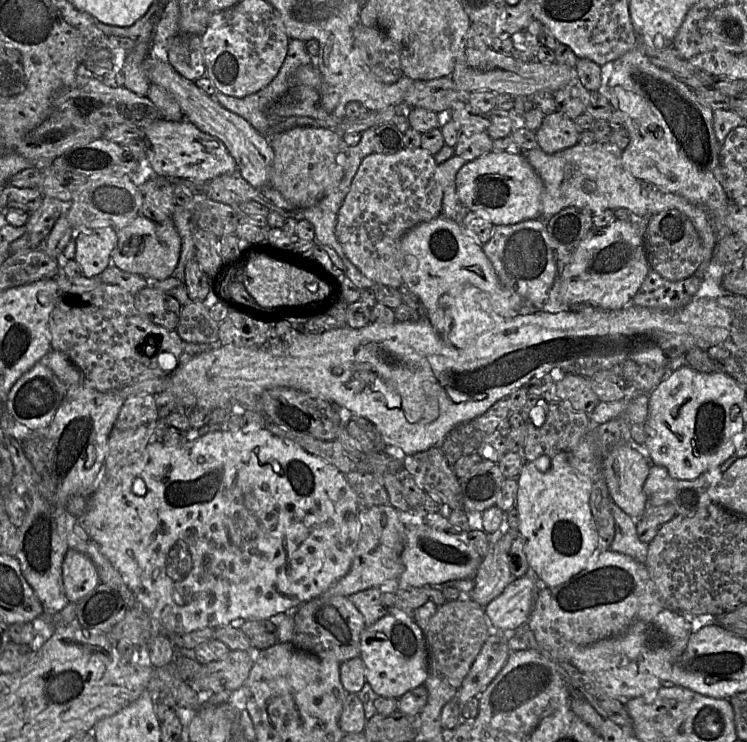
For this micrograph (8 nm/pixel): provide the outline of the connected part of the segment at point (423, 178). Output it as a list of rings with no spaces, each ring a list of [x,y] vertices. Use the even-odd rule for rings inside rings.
[[[404,148],[395,154],[373,153],[361,162],[338,212],[335,231],[346,257],[364,276],[376,284],[396,289],[403,284],[398,269],[398,250],[402,237],[416,225],[441,214],[443,190],[436,180],[437,166],[434,155],[422,148]]]

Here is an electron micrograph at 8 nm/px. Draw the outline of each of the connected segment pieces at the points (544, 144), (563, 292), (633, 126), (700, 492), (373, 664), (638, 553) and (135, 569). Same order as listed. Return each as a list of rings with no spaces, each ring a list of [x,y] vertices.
[[[559,111],[545,115],[536,130],[538,147],[547,154],[555,154],[579,143],[581,130],[575,121]]]
[[[616,219],[605,227],[593,227],[557,278],[558,301],[567,306],[586,303],[605,310],[622,309],[630,305],[649,269],[645,235],[636,221]]]
[[[639,46],[601,66],[601,78],[601,87],[598,91],[608,99],[615,111],[619,111],[630,137],[627,148],[619,152],[624,169],[634,178],[652,183],[660,191],[677,194],[701,206],[717,225],[719,236],[728,232],[726,217],[730,213],[731,202],[722,186],[720,166],[722,146],[714,132],[713,110],[703,105],[694,90],[669,71],[652,64]]]
[[[650,464],[643,486],[647,505],[672,504],[677,515],[693,516],[712,503],[706,472],[694,480],[672,478],[663,466]]]
[[[387,614],[377,620],[370,626],[365,626],[364,631],[361,635],[360,639],[360,658],[362,659],[365,667],[365,677],[366,682],[372,687],[373,691],[380,697],[387,697],[387,698],[396,698],[399,699],[403,694],[411,689],[415,689],[420,685],[423,685],[425,680],[429,675],[428,670],[428,655],[427,655],[427,646],[425,641],[425,633],[419,627],[419,625],[415,622],[413,618],[396,618],[391,614]]]
[[[612,499],[611,511],[614,518],[615,536],[610,550],[644,563],[648,553],[648,544],[639,540],[636,532],[636,521],[619,508]]]
[[[267,429],[213,432],[180,447],[167,447],[162,442],[152,441],[136,462],[104,475],[89,500],[84,513],[77,519],[121,574],[138,604],[169,632],[175,633],[269,619],[279,613],[295,611],[303,603],[320,597],[349,571],[359,534],[360,504],[345,475],[334,465]]]

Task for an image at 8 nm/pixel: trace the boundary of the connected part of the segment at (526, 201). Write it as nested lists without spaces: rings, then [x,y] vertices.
[[[491,151],[475,160],[466,162],[456,175],[456,192],[459,203],[465,205],[469,212],[475,211],[485,215],[494,226],[539,219],[543,190],[542,180],[522,152]]]

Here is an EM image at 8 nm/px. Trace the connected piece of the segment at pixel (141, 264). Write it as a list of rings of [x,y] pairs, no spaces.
[[[138,215],[128,225],[119,229],[117,236],[117,246],[111,256],[113,265],[123,271],[141,275],[149,281],[164,280],[174,274],[182,245],[172,219],[156,223]]]

